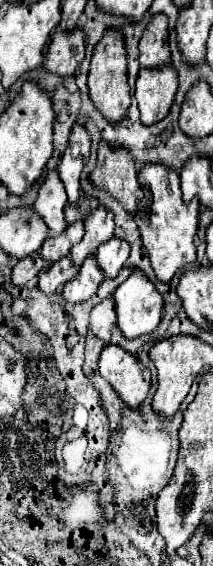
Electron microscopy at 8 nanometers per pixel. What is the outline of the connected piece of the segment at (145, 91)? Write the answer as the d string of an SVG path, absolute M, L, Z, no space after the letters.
M167 62L161 70L139 70L135 98L141 112L141 124L151 126L167 116L177 92L177 74Z

